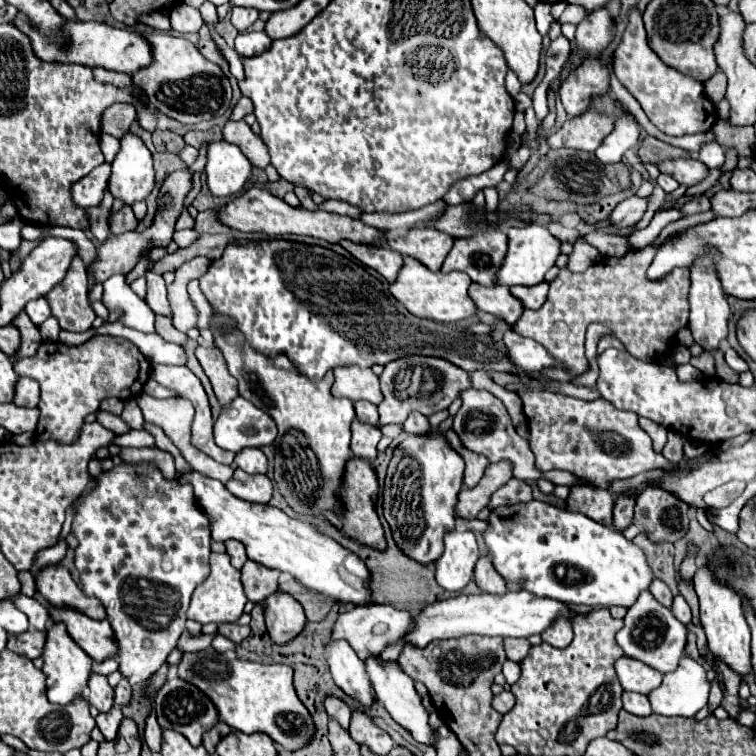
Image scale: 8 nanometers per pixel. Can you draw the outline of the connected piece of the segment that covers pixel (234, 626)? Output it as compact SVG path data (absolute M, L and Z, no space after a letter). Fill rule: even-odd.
M224 623L218 625L218 633L232 639L234 643L240 643L242 639L246 639L250 635L250 625L238 625L238 623Z

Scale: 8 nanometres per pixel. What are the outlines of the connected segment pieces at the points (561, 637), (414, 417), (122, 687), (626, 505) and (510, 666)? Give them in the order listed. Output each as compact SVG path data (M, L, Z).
M558 619L552 627L548 627L548 631L541 634L541 638L550 643L552 647L564 649L570 645L572 641L572 625L566 619Z
M412 411L412 415L408 415L408 419L402 423L402 427L404 427L406 433L416 433L416 435L422 435L422 433L430 431L428 417L420 415L418 411Z
M122 679L116 685L116 705L126 705L132 699L132 687L128 683L128 679Z
M616 495L616 505L614 505L614 527L618 531L626 529L634 519L634 499L628 499L628 495Z
M506 661L504 663L504 677L506 677L506 681L512 685L512 683L516 683L518 681L518 677L520 677L520 665L518 663L514 663L514 661Z

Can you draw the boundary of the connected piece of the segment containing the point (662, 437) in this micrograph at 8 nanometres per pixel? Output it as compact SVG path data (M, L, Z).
M640 419L640 427L650 435L650 439L654 441L656 451L662 451L662 447L666 445L668 429L666 429L666 427L660 427L658 423L652 423L652 421L648 421L648 419Z

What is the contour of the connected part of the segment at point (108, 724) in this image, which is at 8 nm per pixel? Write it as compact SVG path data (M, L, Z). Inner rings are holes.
M112 707L112 711L108 711L108 715L104 715L104 713L100 713L98 717L96 717L96 723L98 723L98 727L100 727L100 731L104 733L104 737L108 739L108 741L112 741L112 739L116 739L116 733L118 733L118 725L120 725L120 721L122 721L122 711L120 711L120 707Z

